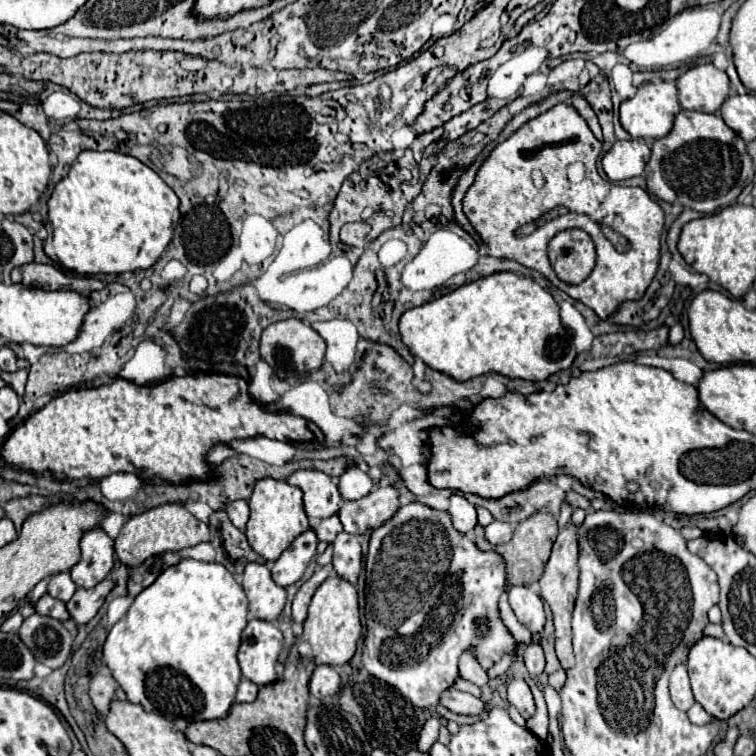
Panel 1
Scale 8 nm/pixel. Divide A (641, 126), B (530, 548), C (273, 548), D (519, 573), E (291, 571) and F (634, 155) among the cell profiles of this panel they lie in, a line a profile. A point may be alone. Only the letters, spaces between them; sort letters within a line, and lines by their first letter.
A
B D
C
E
F

